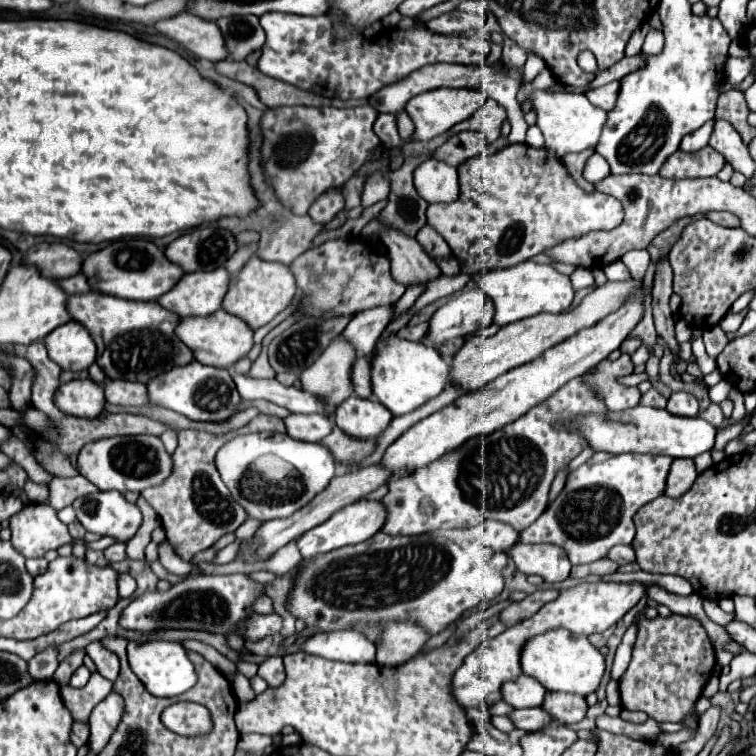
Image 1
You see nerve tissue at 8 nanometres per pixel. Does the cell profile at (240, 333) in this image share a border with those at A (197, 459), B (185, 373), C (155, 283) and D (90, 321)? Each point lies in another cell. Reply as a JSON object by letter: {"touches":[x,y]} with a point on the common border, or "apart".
{"A":"apart","B":{"touches":[212,365]},"C":"apart","D":{"touches":[183,341]}}

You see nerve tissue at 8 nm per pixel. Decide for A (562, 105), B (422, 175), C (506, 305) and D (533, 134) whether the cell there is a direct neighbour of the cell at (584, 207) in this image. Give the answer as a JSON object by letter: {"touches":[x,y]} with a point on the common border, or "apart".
{"A":{"touches":[552,152]},"B":{"touches":[459,193]},"C":{"touches":[516,264]},"D":{"touches":[532,146]}}

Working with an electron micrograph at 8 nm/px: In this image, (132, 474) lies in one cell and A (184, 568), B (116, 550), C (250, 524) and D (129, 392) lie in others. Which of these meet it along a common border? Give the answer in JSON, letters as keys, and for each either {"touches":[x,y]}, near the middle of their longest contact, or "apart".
{"A":"apart","B":"apart","C":"apart","D":"apart"}

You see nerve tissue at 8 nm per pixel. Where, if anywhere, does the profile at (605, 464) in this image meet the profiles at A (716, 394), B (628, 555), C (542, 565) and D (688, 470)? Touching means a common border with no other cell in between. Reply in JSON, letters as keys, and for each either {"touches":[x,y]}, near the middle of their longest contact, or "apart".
{"A":"apart","B":{"touches":[616,545]},"C":{"touches":[550,543]},"D":{"touches":[667,476]}}

